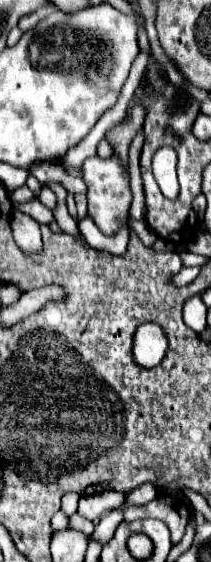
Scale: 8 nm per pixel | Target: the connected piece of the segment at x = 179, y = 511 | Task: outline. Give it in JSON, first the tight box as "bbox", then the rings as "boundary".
{"bbox":[121,495,189,543],"boundary":[[[169,495],[153,499],[145,505],[131,505],[131,503],[123,503],[121,505],[123,511],[123,521],[135,521],[135,519],[145,519],[145,517],[153,517],[153,519],[161,519],[163,523],[167,523],[169,531],[171,531],[171,543],[179,543],[185,527],[189,523],[189,509],[185,503],[181,503],[179,499],[173,499]]]}

